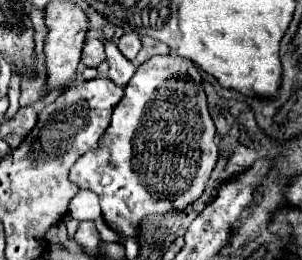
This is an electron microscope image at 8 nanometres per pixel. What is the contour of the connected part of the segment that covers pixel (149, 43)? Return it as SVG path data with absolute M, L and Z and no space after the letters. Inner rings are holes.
M141 37L141 43L143 43L143 47L141 47L141 51L137 53L135 65L151 59L153 55L167 55L167 53L171 53L171 49L169 49L165 43L161 43L161 41L153 39L153 37Z

